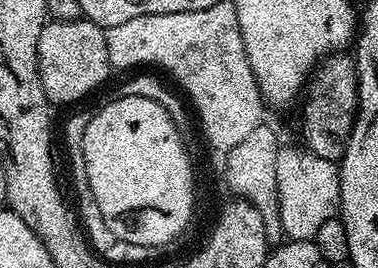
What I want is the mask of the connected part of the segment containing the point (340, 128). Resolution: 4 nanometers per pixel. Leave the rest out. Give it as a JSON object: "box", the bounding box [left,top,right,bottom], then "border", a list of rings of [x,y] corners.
{"box":[299,51,359,163],"border":[[[339,51],[324,57],[315,66],[306,82],[301,97],[303,110],[299,113],[299,129],[303,132],[304,141],[302,144],[308,152],[336,163],[342,161],[343,147],[355,122],[358,92],[359,70],[355,68],[354,56]]]}

